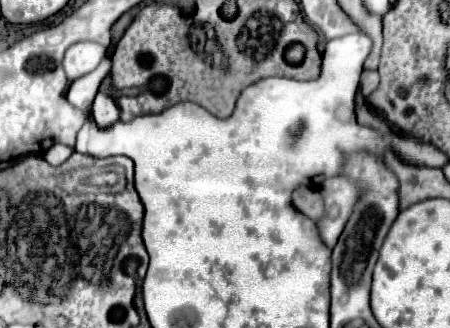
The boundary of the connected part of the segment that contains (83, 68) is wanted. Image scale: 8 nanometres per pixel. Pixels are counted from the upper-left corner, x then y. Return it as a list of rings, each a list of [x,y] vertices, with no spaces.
[[[78,42],[70,46],[62,60],[62,68],[68,80],[74,82],[76,78],[92,72],[100,64],[104,54],[106,54],[106,48],[96,42]]]

